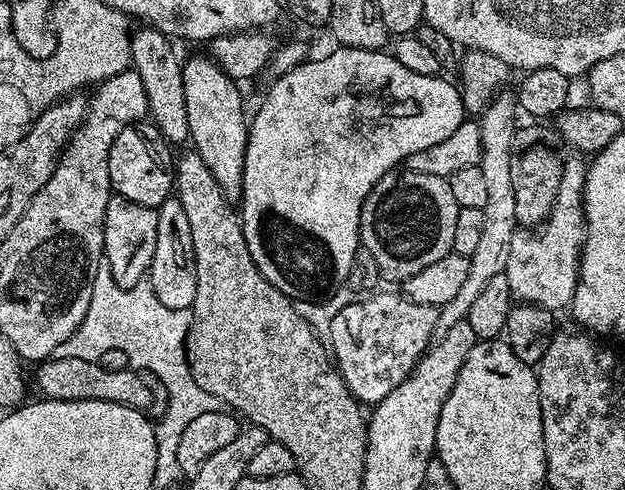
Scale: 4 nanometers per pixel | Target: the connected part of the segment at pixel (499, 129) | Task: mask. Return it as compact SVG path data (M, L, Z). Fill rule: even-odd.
M499 92L478 115L477 121L481 132L481 160L479 168L486 181L486 199L488 203L482 209L485 216L485 228L479 237L478 247L469 258L469 277L465 279L465 285L461 287L457 296L449 300L449 304L438 307L439 315L435 325L436 335L443 335L453 328L453 324L466 322L469 308L473 308L478 294L493 280L493 276L503 273L505 264L509 264L509 248L513 245L513 236L519 226L517 220L517 208L514 207L513 179L509 169L511 149L513 148L513 136L517 129L515 114L517 115L517 98L514 93Z

